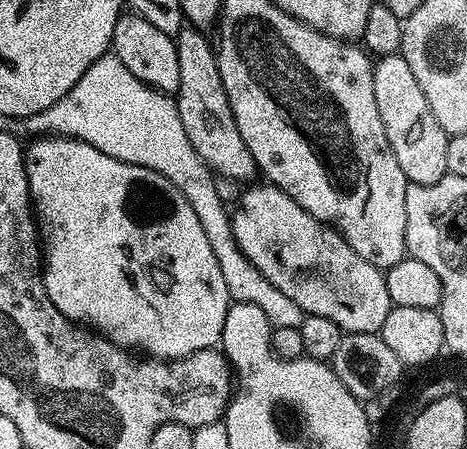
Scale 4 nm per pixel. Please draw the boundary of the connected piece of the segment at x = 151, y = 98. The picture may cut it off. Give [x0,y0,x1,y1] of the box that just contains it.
[21,51,305,328]

